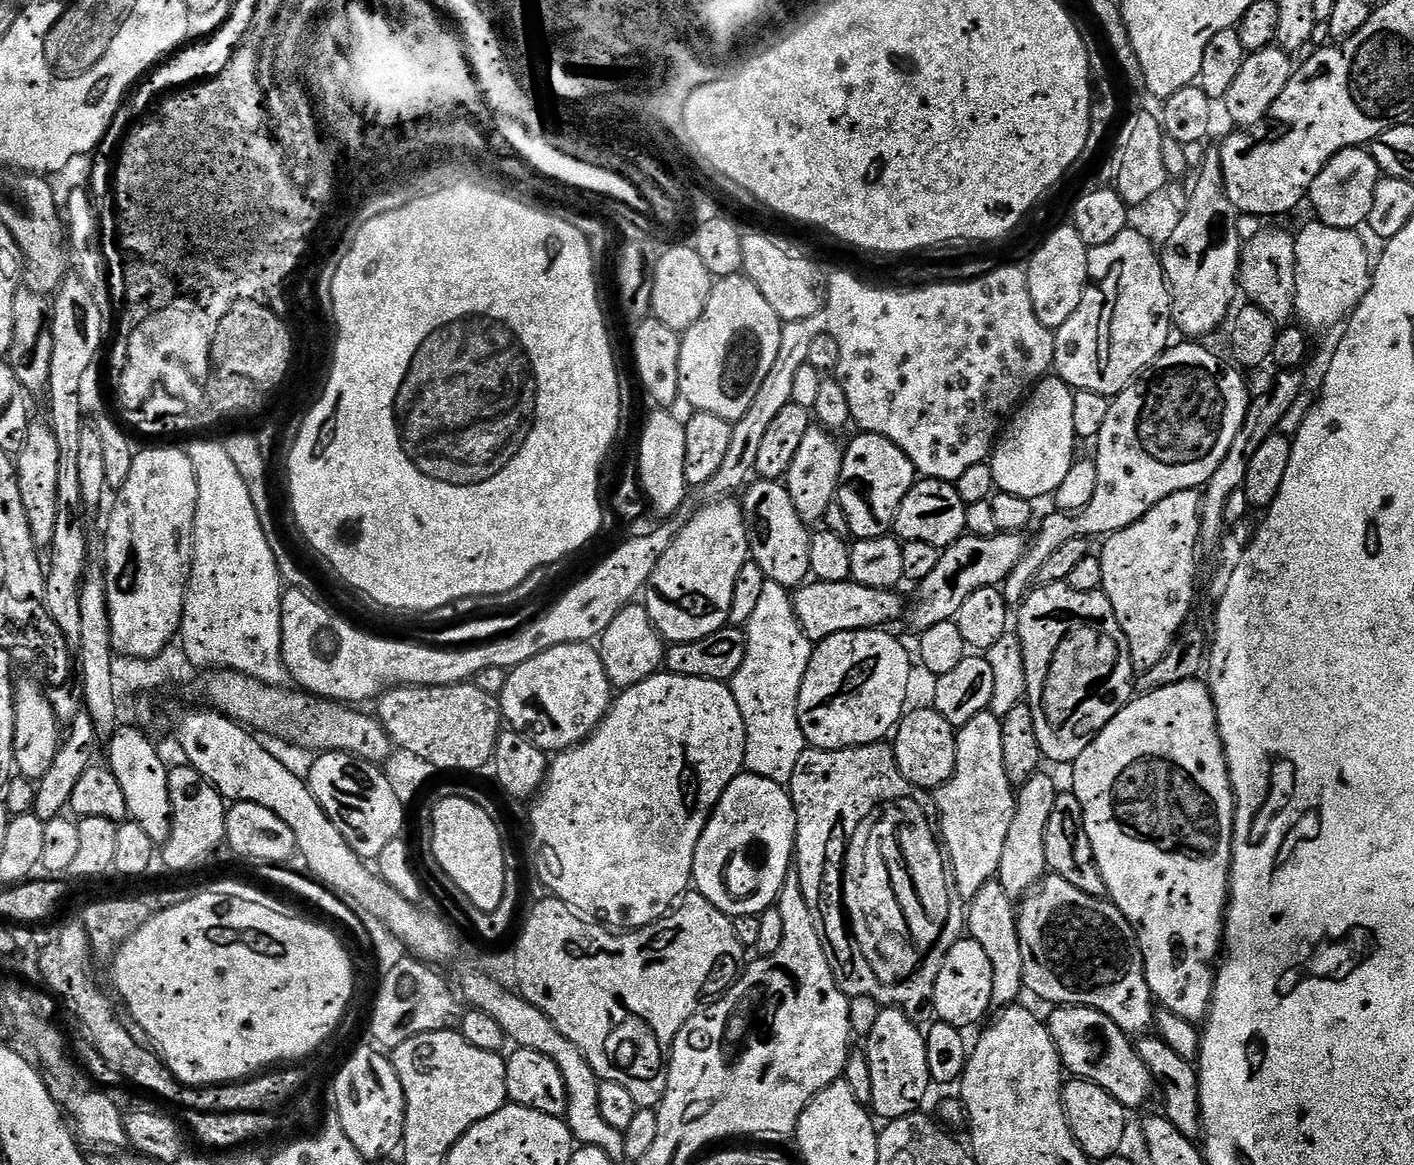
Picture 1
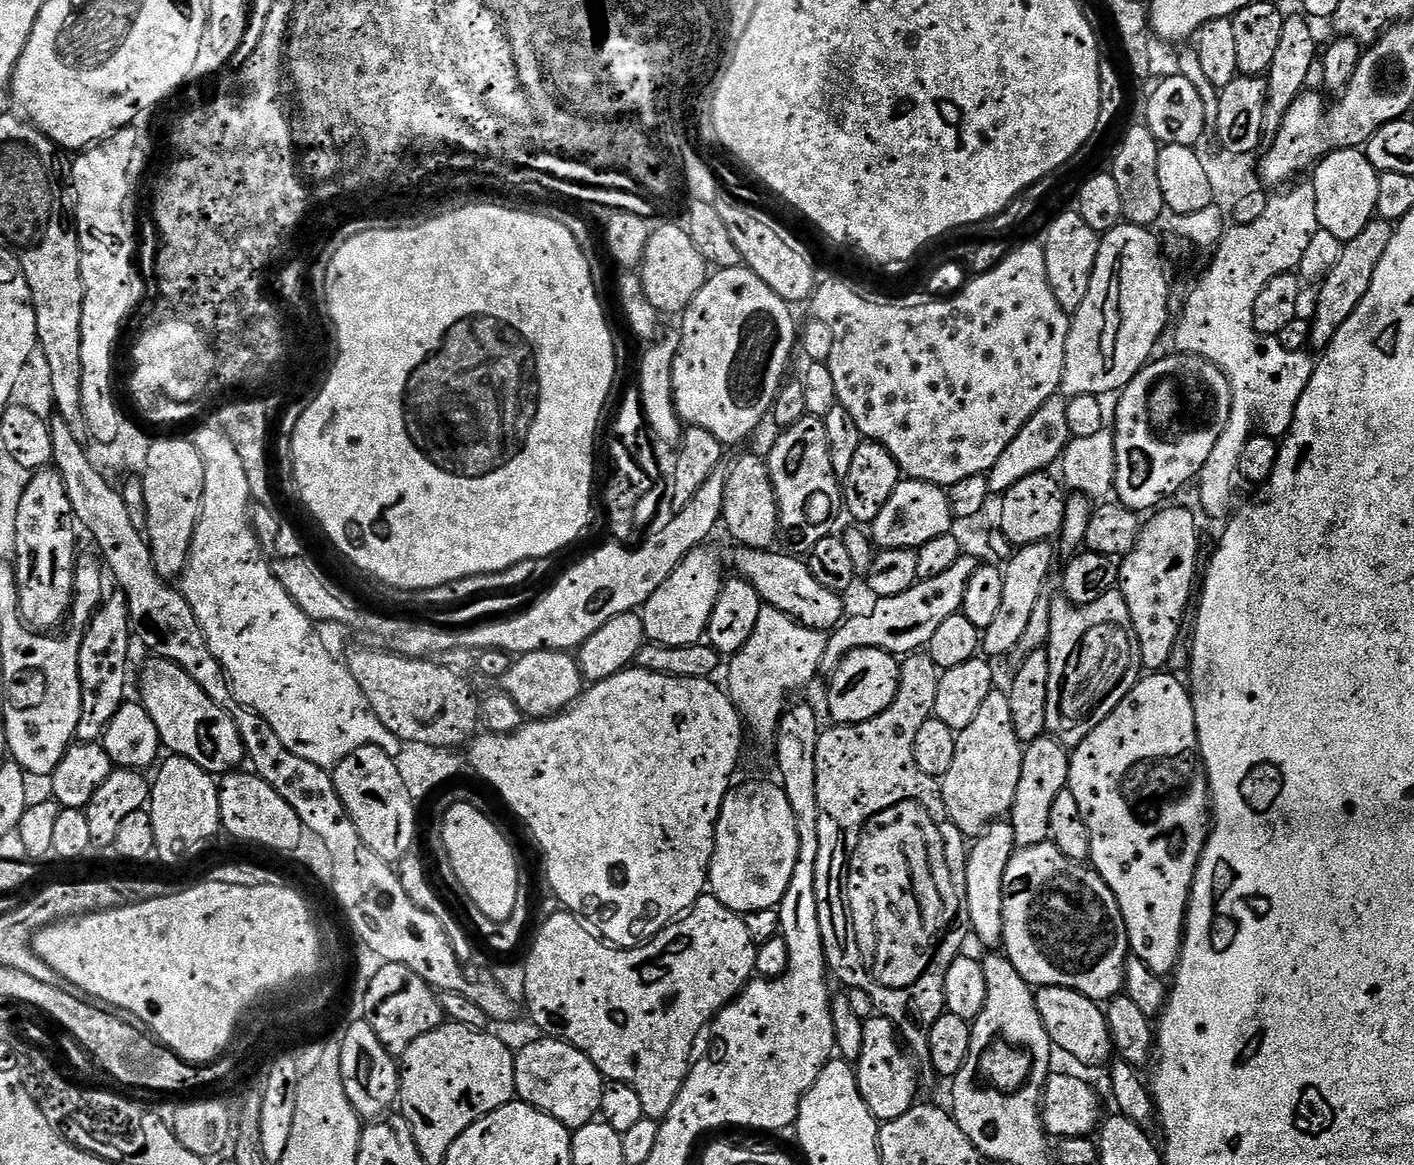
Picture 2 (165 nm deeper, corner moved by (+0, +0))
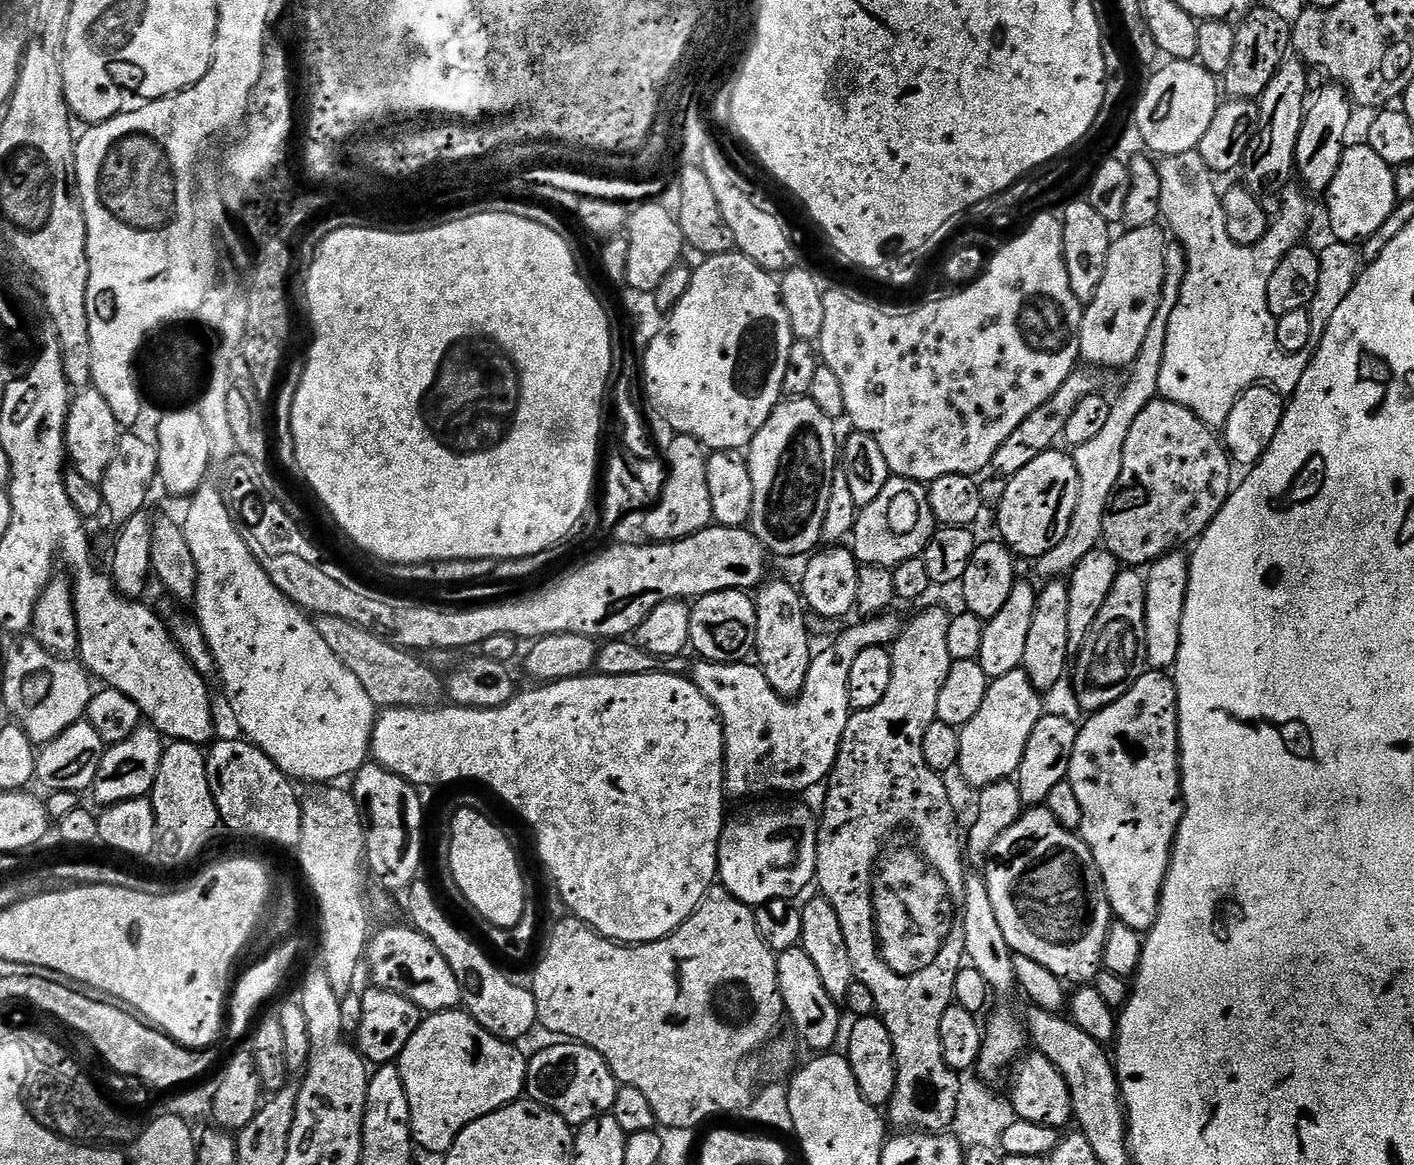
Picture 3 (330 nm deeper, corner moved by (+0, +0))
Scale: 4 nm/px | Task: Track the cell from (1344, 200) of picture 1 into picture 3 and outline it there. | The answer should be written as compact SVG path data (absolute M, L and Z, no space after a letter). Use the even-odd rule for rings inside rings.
M1367 143L1345 147L1338 173L1324 198L1337 243L1344 246L1362 244L1386 222L1398 203L1394 176L1393 167L1382 161Z

